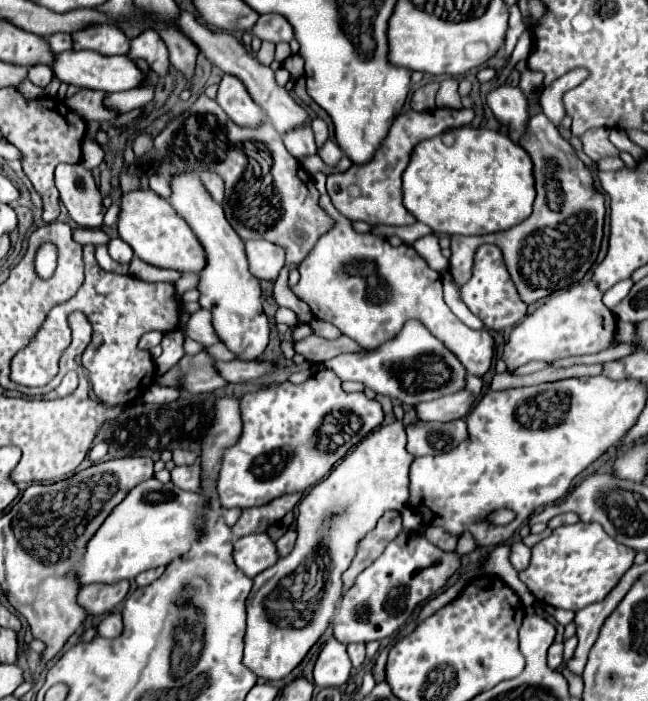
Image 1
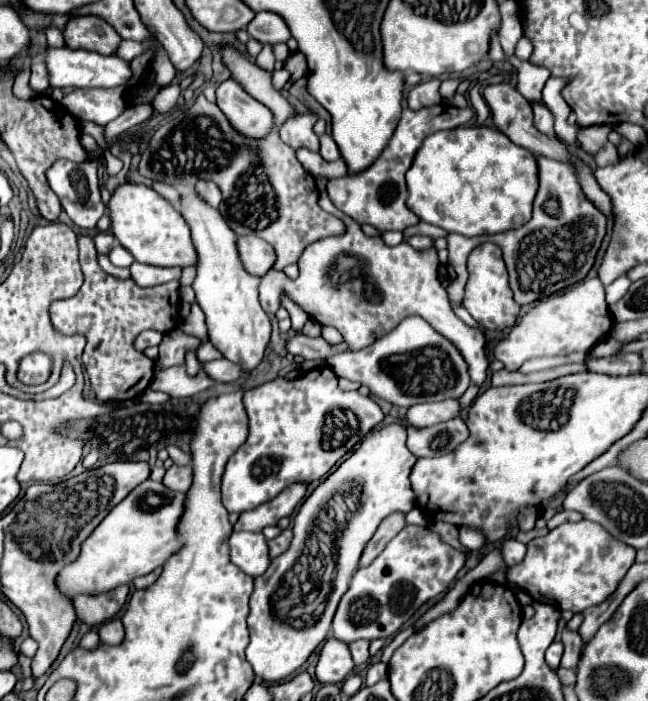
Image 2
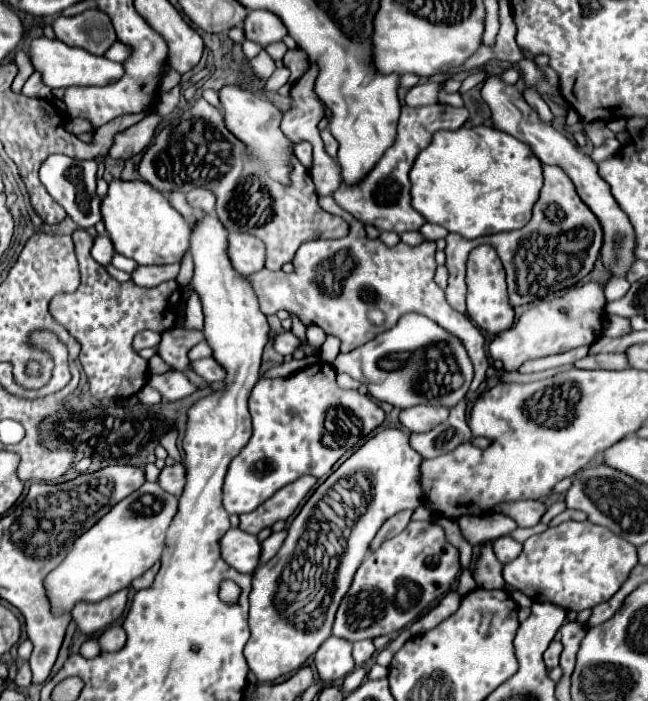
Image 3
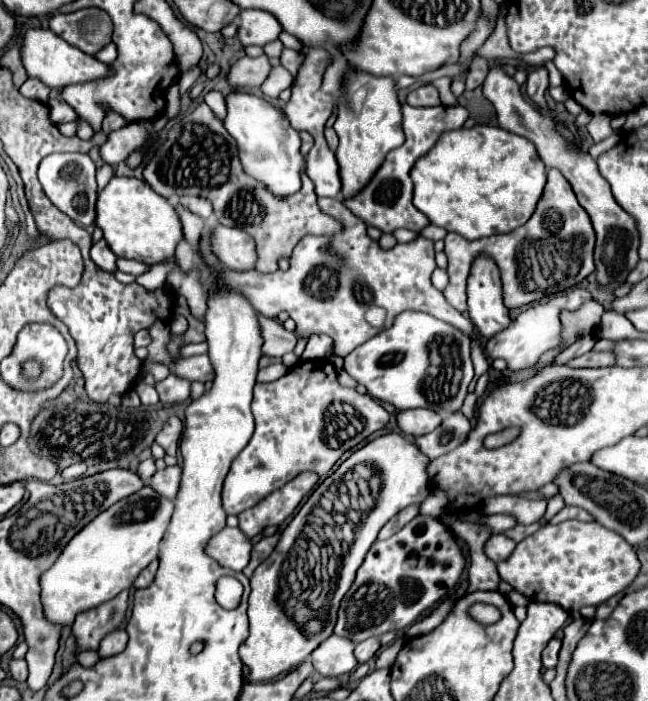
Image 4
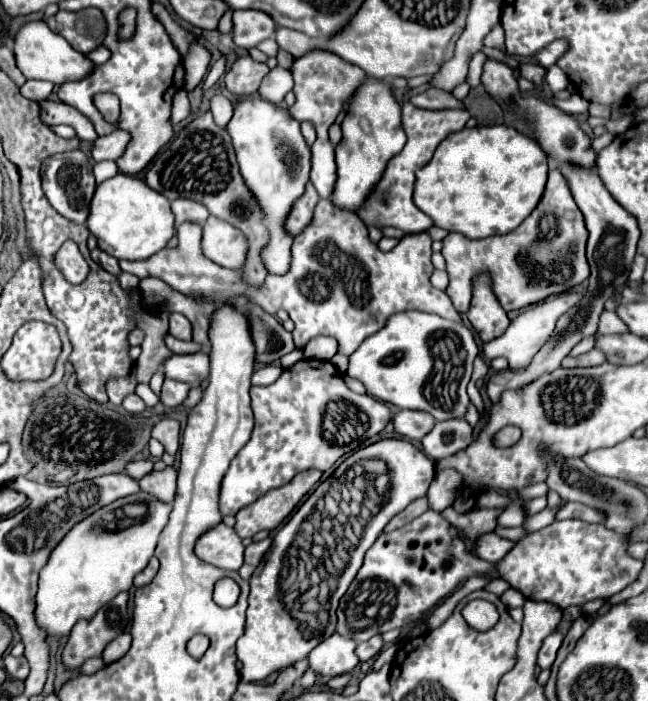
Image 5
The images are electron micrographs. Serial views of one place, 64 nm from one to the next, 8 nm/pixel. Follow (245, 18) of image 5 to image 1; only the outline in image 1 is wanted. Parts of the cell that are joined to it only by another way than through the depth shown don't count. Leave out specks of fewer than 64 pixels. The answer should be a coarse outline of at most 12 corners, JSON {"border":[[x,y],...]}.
{"border":[[262,14],[252,26],[260,40],[274,44],[294,38],[280,14]]}

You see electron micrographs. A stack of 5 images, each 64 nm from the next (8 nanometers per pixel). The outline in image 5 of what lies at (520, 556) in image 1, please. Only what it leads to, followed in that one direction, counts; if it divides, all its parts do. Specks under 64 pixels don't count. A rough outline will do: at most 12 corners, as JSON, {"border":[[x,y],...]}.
{"border":[[494,532],[476,538],[476,554],[500,562],[514,542]]}

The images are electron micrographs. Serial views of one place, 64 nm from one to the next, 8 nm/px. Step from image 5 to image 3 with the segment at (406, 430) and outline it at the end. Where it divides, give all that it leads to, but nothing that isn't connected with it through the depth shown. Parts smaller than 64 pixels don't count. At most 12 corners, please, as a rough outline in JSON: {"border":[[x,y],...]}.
{"border":[[412,406],[400,412],[410,432],[428,432],[448,418],[448,408]]}

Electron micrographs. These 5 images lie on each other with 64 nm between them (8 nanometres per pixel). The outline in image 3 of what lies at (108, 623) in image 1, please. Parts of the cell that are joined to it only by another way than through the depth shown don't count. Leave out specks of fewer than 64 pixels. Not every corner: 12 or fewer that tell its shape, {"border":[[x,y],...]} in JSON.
{"border":[[120,624],[100,634],[100,650],[116,652],[126,644]]}

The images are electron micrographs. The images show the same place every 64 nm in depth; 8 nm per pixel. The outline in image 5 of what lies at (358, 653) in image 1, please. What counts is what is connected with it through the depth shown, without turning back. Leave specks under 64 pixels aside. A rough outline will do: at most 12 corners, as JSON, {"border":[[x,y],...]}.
{"border":[[382,636],[358,644],[356,656],[368,662],[384,648]]}

